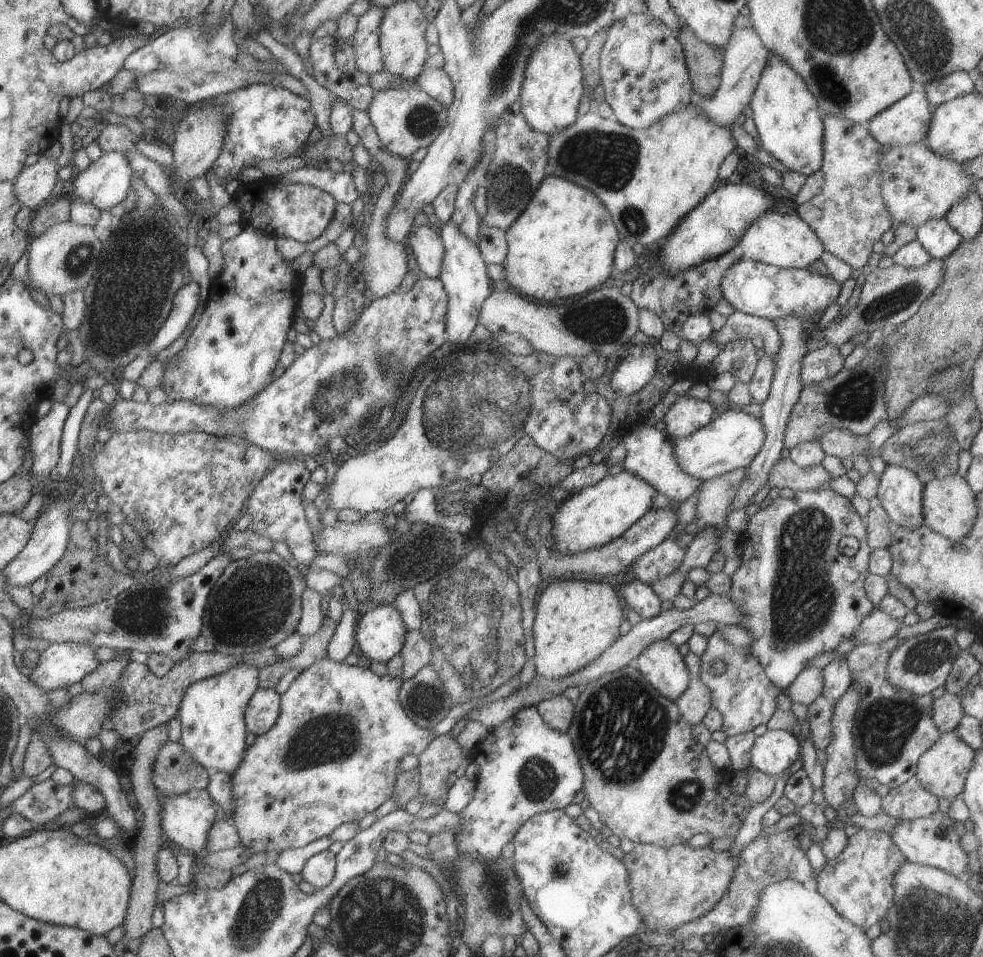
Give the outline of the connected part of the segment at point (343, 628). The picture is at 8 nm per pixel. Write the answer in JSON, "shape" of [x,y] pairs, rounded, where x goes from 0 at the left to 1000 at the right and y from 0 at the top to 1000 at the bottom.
{"shape":[[[351,624],[345,629],[348,642],[346,648],[342,650],[342,657],[339,659],[339,665],[337,665],[337,669],[332,675],[332,688],[339,692],[347,693],[349,688],[359,679],[359,673],[362,670],[359,653],[366,638],[357,637]]]}

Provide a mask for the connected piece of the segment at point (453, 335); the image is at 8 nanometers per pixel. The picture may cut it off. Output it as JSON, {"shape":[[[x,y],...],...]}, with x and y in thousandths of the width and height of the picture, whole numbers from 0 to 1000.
{"shape":[[[457,228],[444,238],[451,256],[451,270],[446,292],[455,306],[454,353],[459,358],[478,358],[479,345],[486,338],[485,325],[497,307],[498,290],[495,289],[494,275],[483,254],[468,243],[465,235]]]}

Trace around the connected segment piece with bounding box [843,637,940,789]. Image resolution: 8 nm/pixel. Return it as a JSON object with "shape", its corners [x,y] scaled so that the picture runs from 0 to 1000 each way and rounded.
{"shape":[[[908,666],[892,673],[870,674],[859,681],[867,711],[875,721],[875,732],[869,746],[869,804],[874,812],[890,813],[892,817],[910,824],[932,808],[934,792],[955,771],[956,765],[947,752],[948,729],[933,727],[906,717],[899,704],[906,680],[917,670]]]}

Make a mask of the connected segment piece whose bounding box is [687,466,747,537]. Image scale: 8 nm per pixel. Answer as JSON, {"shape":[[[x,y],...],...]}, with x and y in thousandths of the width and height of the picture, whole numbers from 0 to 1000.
{"shape":[[[760,487],[732,495],[714,503],[712,515],[706,536],[706,542],[701,552],[703,557],[712,555],[716,550],[725,549],[732,554],[732,561],[739,555],[738,540],[750,511],[757,501]]]}

